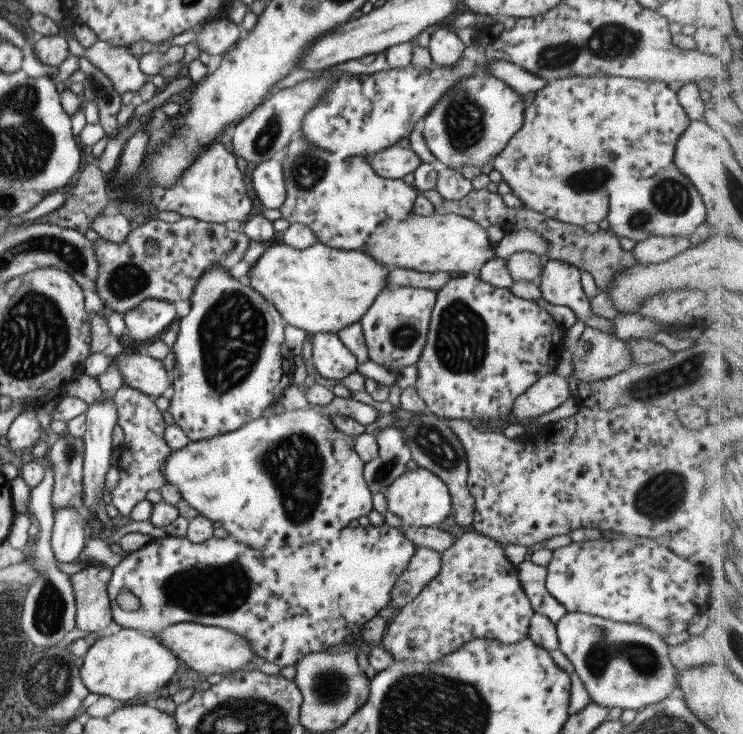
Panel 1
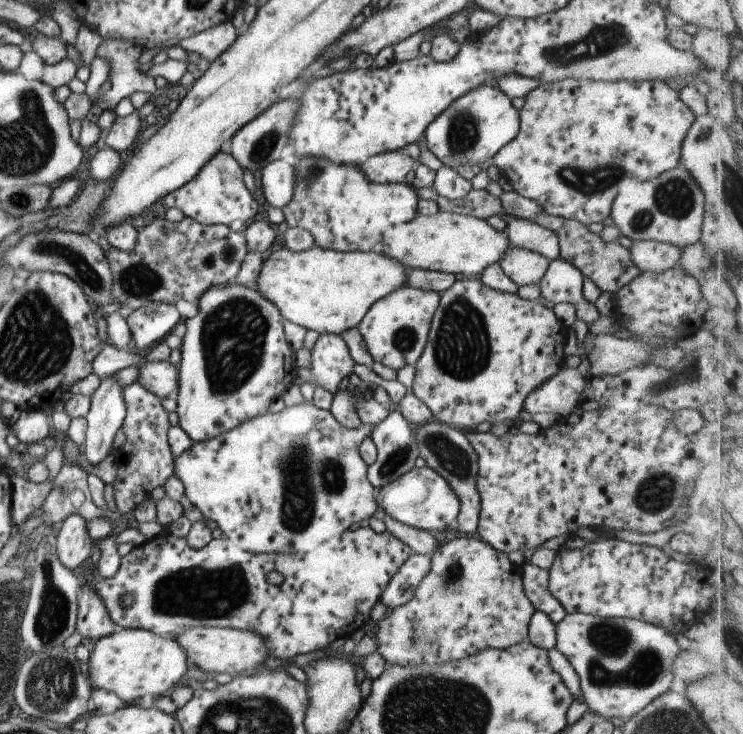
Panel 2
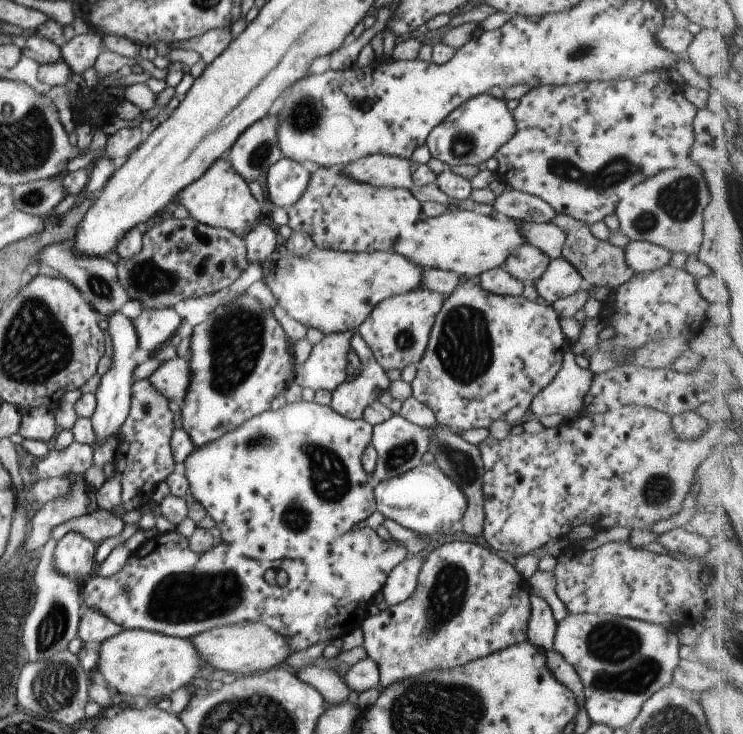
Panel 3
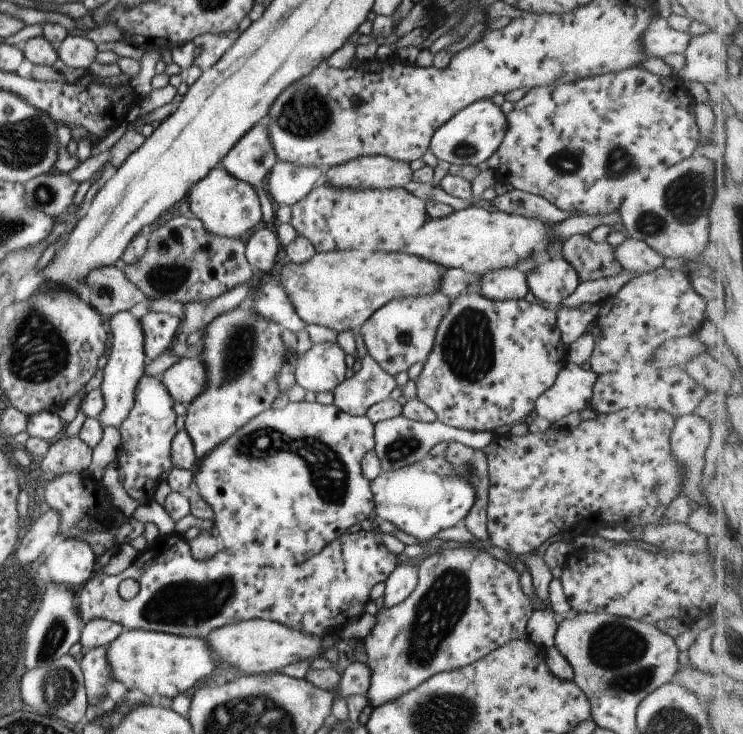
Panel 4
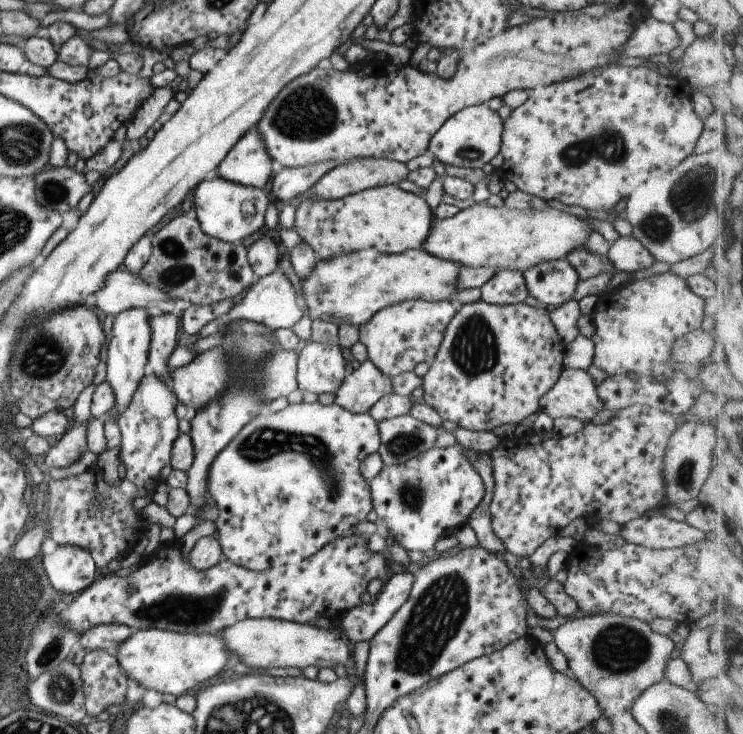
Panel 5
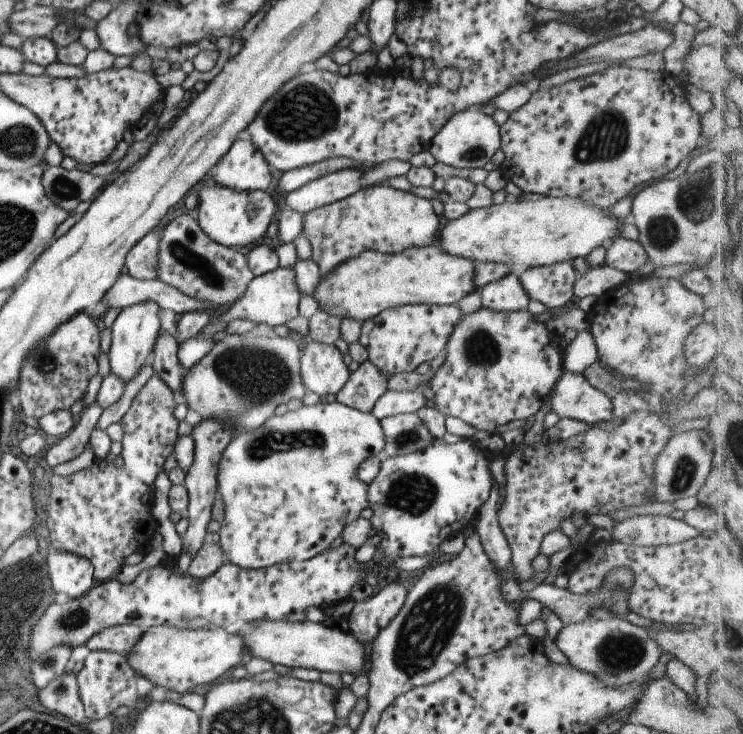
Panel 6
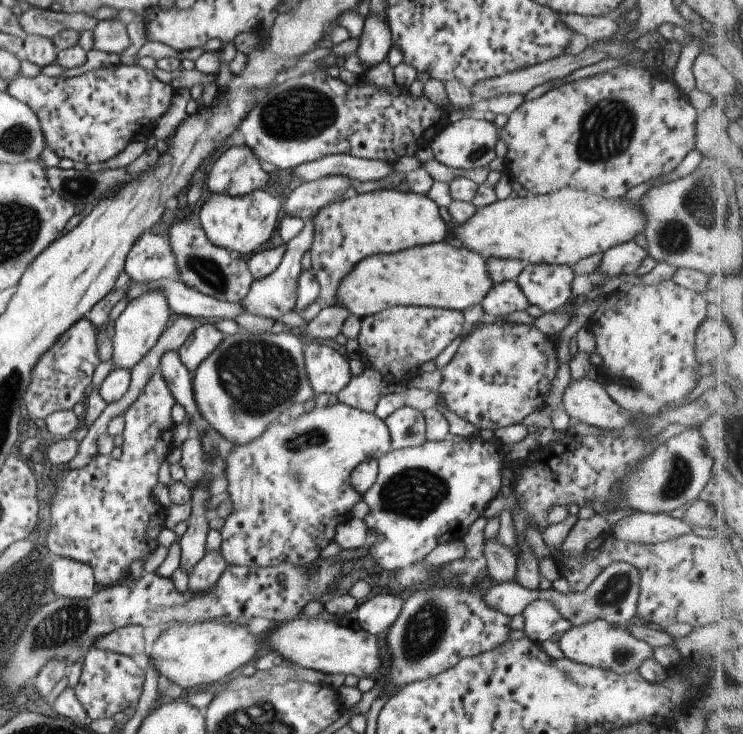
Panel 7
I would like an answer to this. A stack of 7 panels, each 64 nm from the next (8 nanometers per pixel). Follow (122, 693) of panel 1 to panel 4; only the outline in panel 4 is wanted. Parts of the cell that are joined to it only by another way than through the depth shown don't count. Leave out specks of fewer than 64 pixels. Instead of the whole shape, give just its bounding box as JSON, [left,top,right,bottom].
[105,629,214,698]

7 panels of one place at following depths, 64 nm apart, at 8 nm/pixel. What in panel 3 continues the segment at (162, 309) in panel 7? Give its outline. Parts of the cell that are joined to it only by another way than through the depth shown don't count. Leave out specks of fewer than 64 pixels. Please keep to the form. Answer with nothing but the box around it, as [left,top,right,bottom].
[88,311,143,452]

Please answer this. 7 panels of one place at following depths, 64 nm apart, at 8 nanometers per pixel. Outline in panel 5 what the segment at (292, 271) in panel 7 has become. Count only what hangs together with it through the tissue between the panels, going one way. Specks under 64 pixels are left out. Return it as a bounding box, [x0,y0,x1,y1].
[195,271,303,338]

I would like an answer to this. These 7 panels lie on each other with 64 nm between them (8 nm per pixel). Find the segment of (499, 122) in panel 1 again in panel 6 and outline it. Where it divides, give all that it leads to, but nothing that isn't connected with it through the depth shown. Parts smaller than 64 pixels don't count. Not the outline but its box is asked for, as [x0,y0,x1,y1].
[427,107,500,169]

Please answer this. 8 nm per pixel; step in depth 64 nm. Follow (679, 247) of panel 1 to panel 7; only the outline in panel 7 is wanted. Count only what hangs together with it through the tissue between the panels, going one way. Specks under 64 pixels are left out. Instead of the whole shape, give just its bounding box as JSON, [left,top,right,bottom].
[597,240,647,276]

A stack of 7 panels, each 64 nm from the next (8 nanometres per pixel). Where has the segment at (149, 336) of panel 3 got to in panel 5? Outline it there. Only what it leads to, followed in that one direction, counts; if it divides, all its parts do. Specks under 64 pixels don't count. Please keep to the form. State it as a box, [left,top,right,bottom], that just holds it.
[144,313,179,384]

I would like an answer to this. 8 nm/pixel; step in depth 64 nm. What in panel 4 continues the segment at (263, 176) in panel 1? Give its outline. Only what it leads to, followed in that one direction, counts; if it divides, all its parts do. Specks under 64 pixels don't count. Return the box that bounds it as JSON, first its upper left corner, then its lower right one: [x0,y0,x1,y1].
[267,160,323,207]

